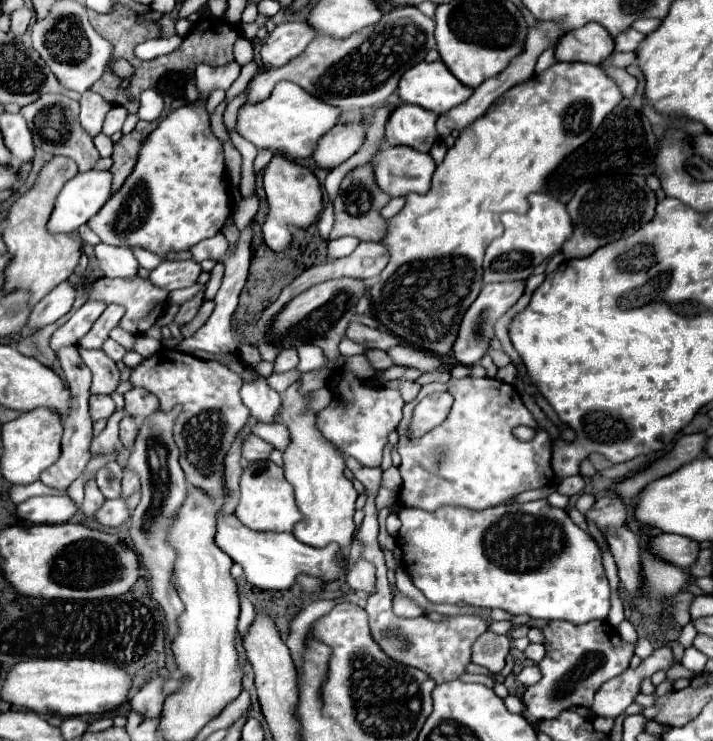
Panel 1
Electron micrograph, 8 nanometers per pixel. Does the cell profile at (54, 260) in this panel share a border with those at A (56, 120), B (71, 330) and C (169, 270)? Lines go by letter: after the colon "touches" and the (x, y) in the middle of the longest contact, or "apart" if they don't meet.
A: touches (69, 158)
B: apart
C: apart

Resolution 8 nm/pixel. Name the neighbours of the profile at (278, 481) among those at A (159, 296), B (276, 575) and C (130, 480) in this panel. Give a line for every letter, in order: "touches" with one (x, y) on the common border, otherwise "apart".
A: apart
B: touches (258, 530)
C: apart

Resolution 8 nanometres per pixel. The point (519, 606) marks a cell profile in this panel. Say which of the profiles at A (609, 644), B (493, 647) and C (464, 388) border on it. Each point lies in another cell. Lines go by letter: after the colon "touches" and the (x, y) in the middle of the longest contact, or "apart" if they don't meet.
A: touches (576, 622)
B: apart
C: touches (454, 505)

